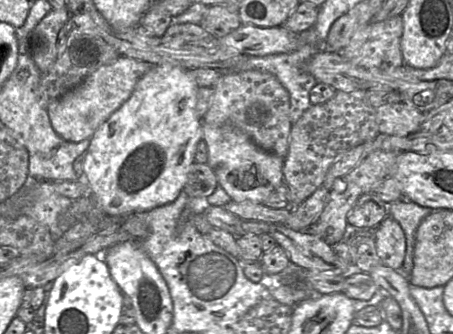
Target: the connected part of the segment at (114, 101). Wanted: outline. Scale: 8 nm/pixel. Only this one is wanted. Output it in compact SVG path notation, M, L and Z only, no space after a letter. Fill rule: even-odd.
M120 56L89 74L78 86L53 100L46 108L51 126L65 141L90 139L95 131L131 96L137 82L152 67L148 62Z

